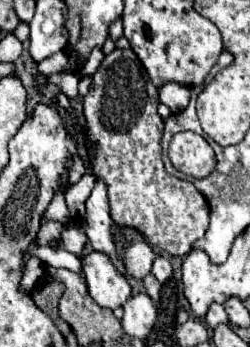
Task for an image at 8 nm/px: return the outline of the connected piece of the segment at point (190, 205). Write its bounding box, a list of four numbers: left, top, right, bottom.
[84,50,210,256]

